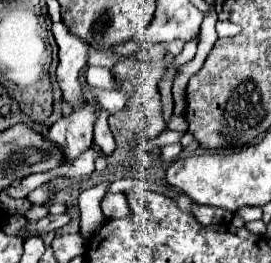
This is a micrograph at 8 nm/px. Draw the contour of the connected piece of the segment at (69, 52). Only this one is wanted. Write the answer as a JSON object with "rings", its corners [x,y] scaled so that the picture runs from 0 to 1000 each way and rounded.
{"rings":[[[199,87],[192,133],[221,179],[214,186],[221,240],[207,262],[207,300],[236,354],[236,384],[251,384],[258,399],[310,392],[310,376],[295,369],[288,278],[295,278],[295,262],[310,262],[325,247],[332,171],[310,148],[295,156],[288,133],[258,125],[258,110],[236,103],[236,87]]]}

